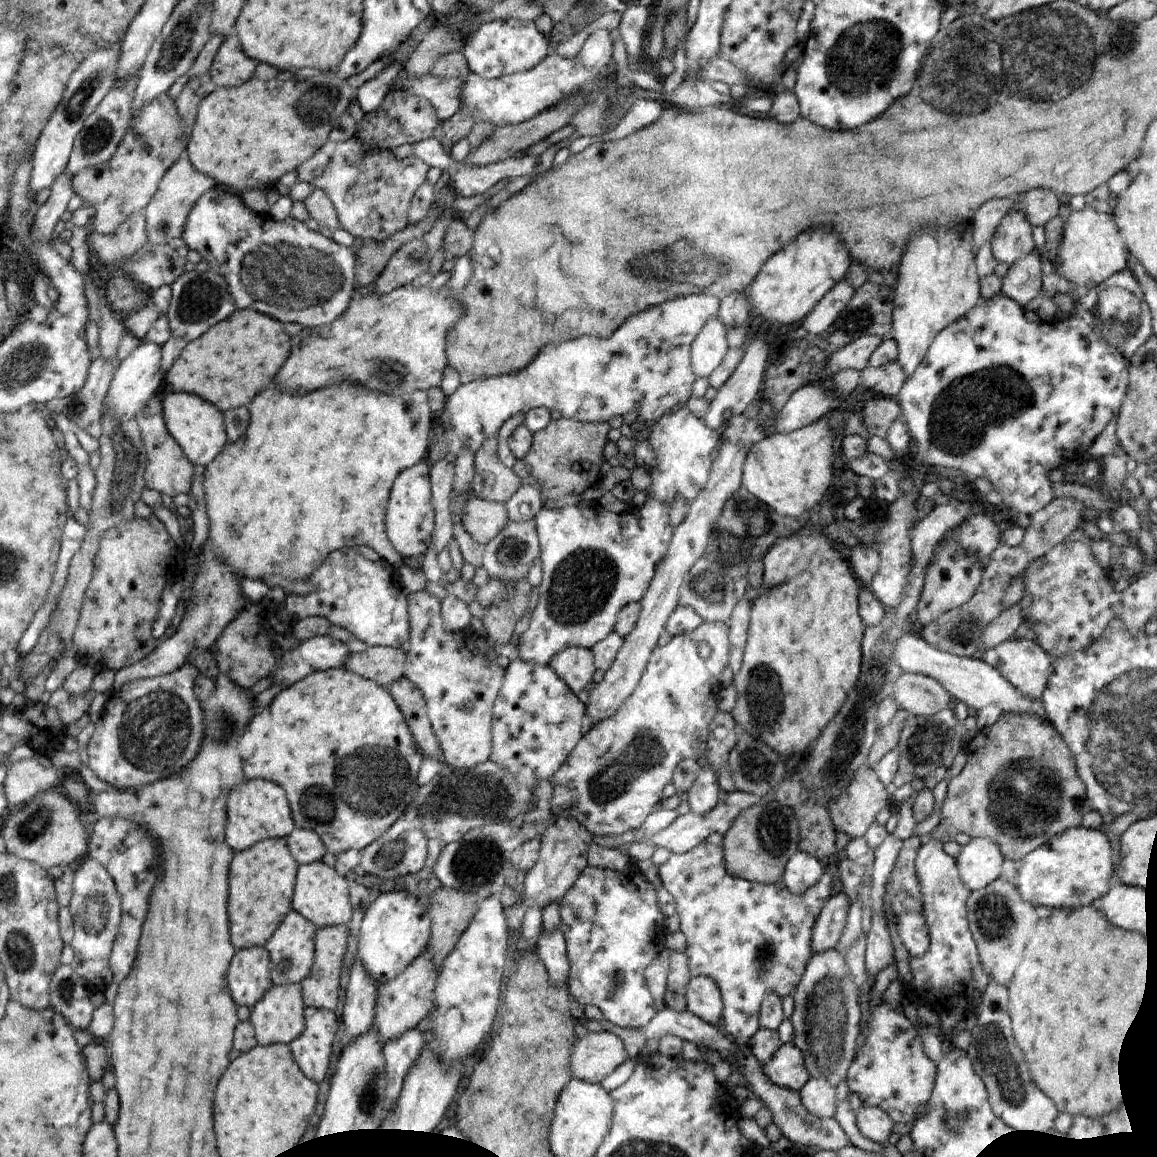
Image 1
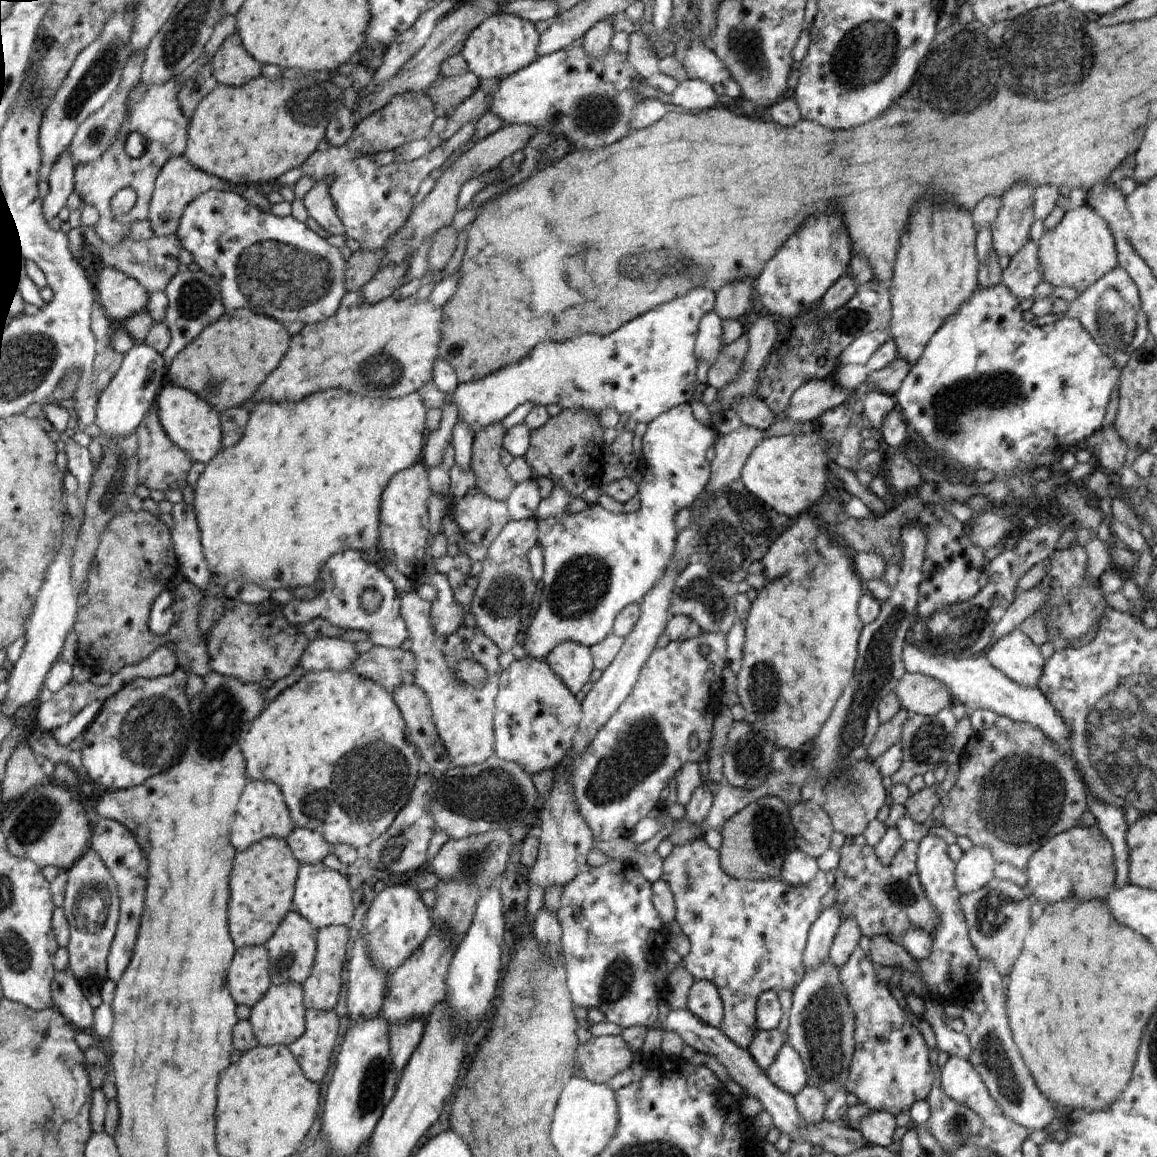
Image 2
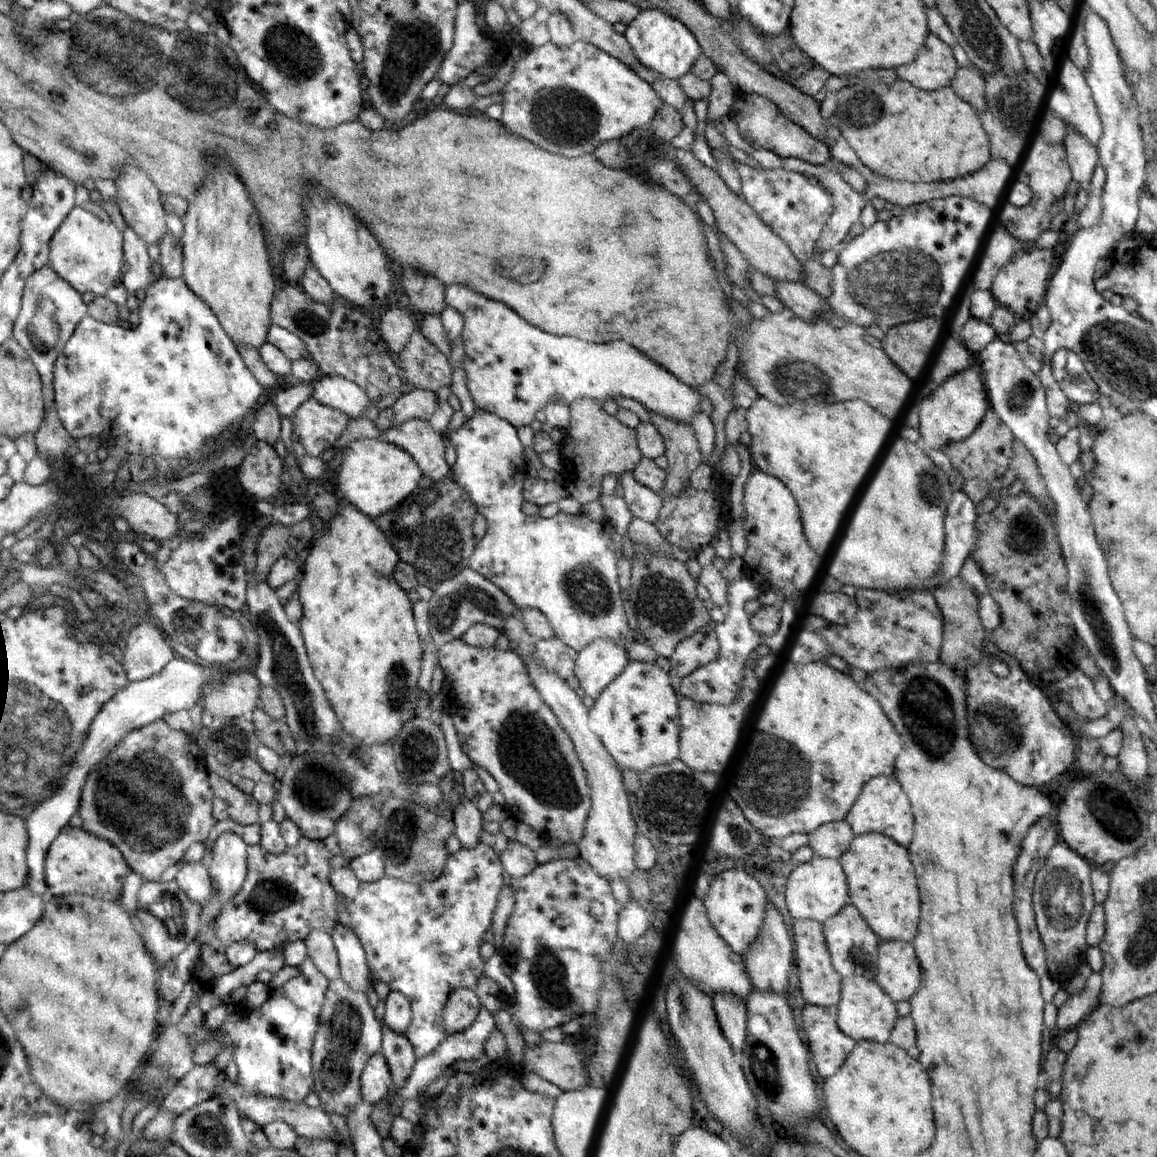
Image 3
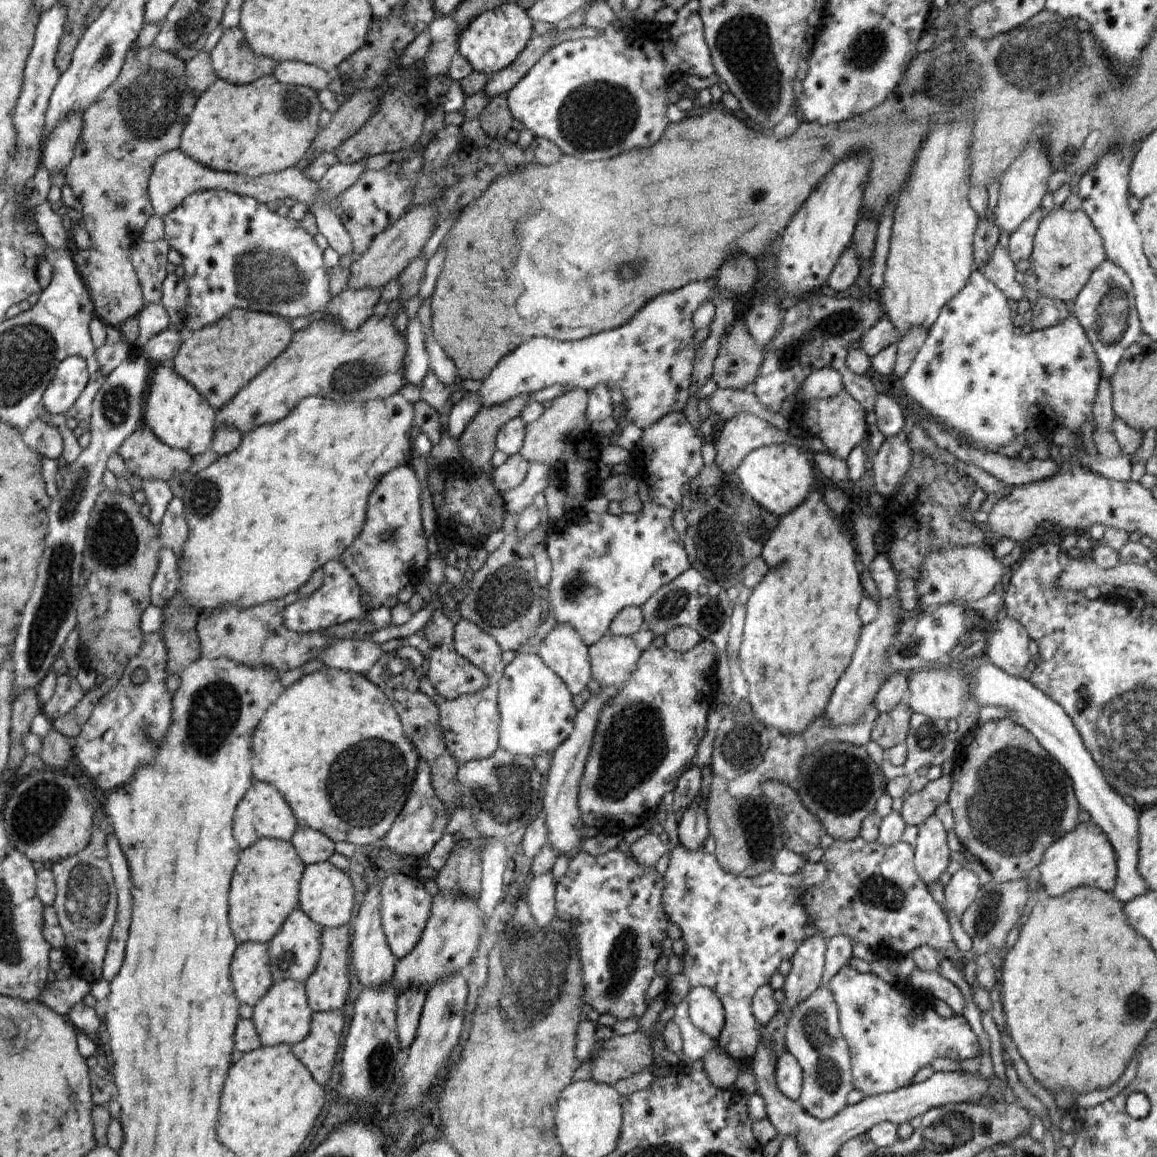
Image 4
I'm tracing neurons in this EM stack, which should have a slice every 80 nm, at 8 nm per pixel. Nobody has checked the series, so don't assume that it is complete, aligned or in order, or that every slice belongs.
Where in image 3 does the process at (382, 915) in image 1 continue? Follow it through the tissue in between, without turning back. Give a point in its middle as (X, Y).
(734, 909)

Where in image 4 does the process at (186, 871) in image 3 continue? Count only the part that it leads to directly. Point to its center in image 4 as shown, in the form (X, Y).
(960, 893)

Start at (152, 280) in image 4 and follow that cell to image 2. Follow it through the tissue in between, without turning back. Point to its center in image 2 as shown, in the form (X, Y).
(153, 262)

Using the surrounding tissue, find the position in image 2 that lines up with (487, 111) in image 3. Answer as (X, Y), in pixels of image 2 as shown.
(672, 110)

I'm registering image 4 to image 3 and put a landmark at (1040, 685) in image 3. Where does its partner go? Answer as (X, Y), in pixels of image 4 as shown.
(108, 689)

